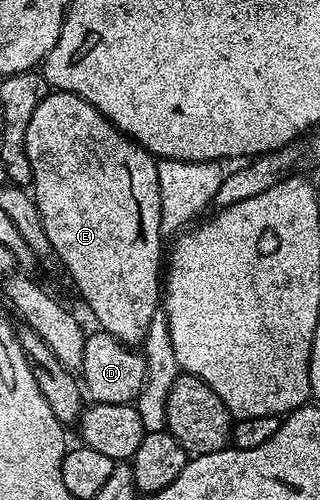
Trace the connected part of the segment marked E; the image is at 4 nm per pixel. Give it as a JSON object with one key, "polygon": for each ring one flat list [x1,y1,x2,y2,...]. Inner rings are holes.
{"polygon":[[65,90,50,92,38,104,34,116,30,116,30,124,26,124,26,140,24,141,26,156,30,156,30,168,32,169,31,193,34,195,36,207,42,216,42,228,46,228,46,236,50,239,55,261,64,265,66,273,72,277,78,293,84,297,90,313,96,317,95,325,104,330,110,336,114,336,119,342,140,344,148,334,152,321,158,318,158,311,162,306,162,254,160,258,160,193,158,192,158,172,156,171,157,159,148,151,143,150,138,143,133,142,127,134,117,128,108,118,98,112,86,100,82,100,77,94,67,94]]}

